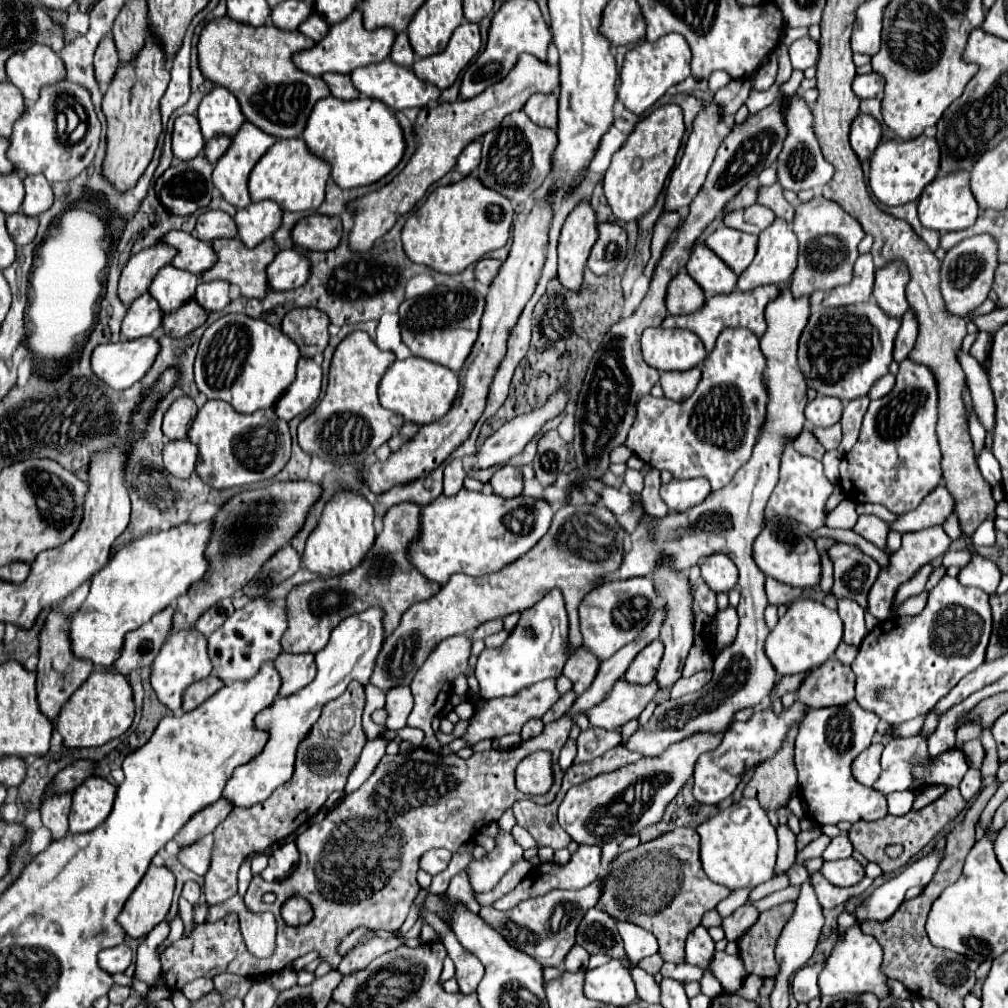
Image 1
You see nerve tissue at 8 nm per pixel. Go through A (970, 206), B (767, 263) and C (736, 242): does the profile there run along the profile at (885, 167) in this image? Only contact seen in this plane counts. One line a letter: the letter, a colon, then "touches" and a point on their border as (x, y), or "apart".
A: touches (926, 185)
B: apart
C: apart

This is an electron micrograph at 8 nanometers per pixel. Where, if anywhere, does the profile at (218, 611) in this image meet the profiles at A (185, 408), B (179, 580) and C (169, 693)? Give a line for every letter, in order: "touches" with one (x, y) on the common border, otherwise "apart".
A: apart
B: apart
C: touches (200, 632)

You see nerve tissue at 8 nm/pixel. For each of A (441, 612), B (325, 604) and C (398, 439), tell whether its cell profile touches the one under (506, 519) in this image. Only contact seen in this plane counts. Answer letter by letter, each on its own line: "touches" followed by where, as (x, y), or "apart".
A: touches (507, 564)
B: touches (409, 559)
C: apart

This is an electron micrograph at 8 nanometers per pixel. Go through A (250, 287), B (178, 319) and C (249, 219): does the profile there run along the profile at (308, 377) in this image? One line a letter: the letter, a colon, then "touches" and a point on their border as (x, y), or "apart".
A: apart
B: apart
C: apart

